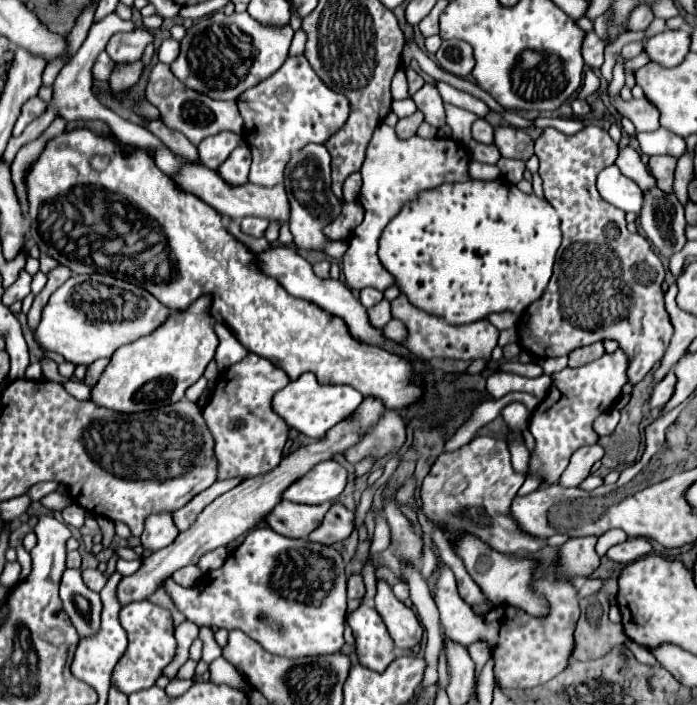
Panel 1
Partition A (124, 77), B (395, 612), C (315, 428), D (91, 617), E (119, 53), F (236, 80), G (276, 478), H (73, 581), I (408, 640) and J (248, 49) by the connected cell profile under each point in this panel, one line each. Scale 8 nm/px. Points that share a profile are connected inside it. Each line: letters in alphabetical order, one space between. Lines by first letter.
A
B I
C
D H
E
F J
G

